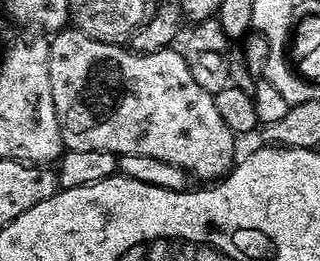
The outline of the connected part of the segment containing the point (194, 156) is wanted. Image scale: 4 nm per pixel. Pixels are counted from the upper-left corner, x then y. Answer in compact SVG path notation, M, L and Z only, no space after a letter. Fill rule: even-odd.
M77 27L57 30L49 38L49 43L48 79L52 79L52 103L56 107L56 119L66 149L108 151L115 155L152 155L152 159L172 163L172 167L191 178L199 177L202 183L221 179L230 172L236 161L236 135L228 123L220 119L214 94L204 91L204 87L192 79L185 56L179 50L177 53L177 48L136 53L125 44L84 35Z

